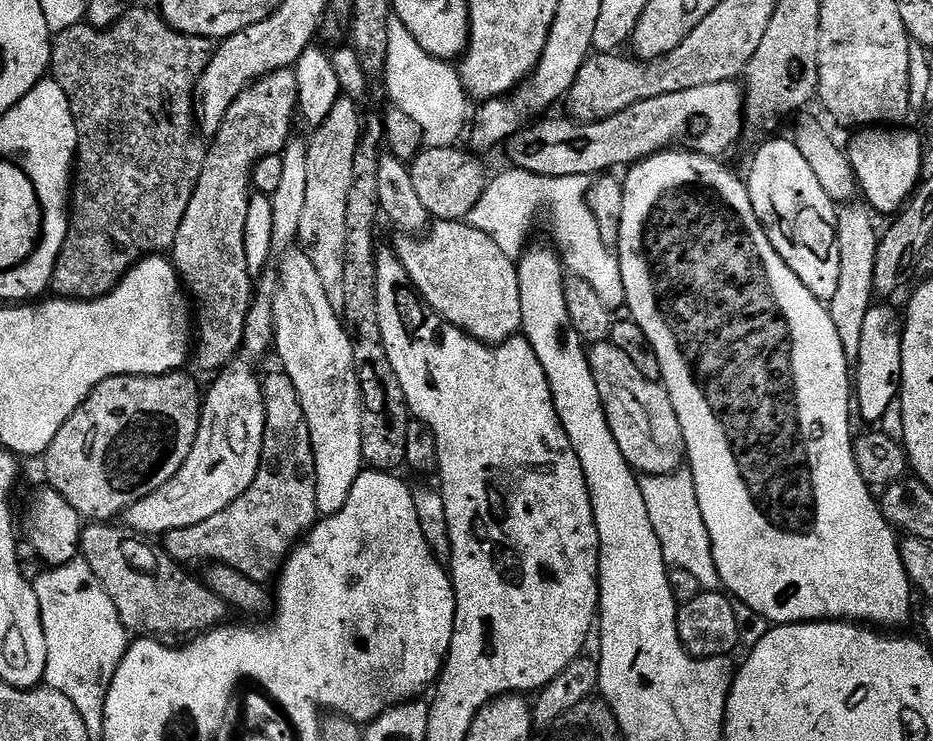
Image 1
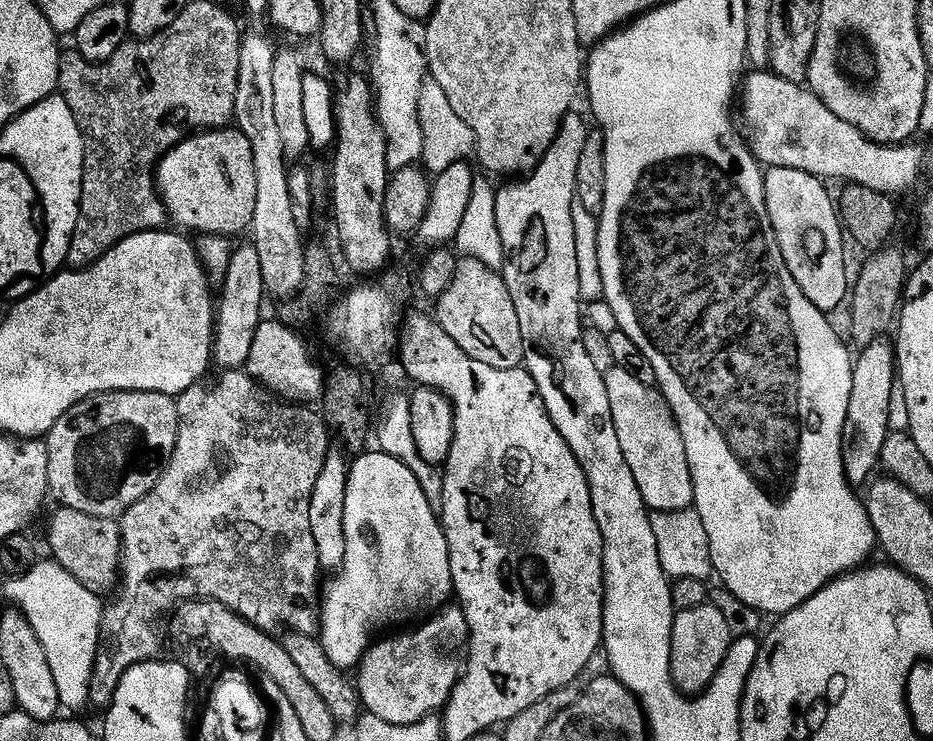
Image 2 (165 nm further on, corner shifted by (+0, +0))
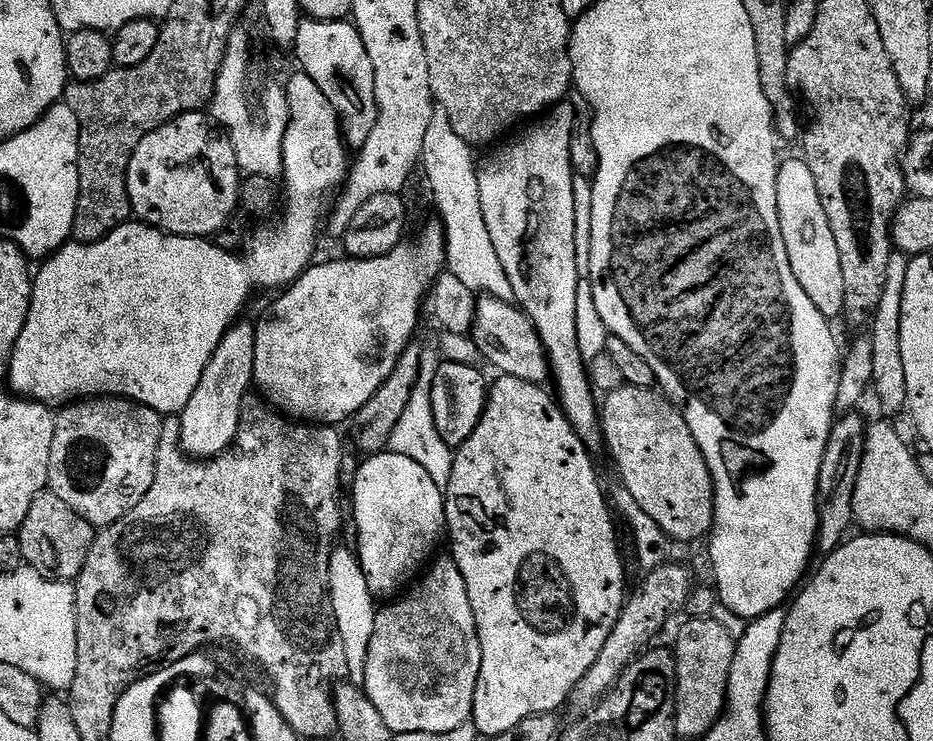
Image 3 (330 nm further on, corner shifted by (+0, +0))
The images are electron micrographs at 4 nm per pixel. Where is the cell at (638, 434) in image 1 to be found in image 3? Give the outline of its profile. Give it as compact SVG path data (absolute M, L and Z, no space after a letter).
M625 386L619 388L610 394L604 396L602 400L602 431L604 434L604 444L606 448L612 451L612 460L616 463L616 468L620 471L619 483L626 490L630 490L630 494L634 494L634 502L638 502L638 506L642 506L642 510L646 510L646 514L650 514L650 518L654 518L654 522L658 522L658 526L662 526L662 530L667 534L669 540L688 544L691 540L700 540L709 535L712 531L712 523L716 520L716 491L714 490L714 482L710 474L710 466L706 464L706 458L702 454L702 450L698 446L698 442L694 442L694 434L690 434L690 426L686 426L686 418L680 413L672 401L659 391L651 388L633 388Z

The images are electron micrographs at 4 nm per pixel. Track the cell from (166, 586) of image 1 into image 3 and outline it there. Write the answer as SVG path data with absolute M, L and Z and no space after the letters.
M45 490L40 493L38 498L34 498L34 506L30 506L30 514L26 514L26 522L22 522L18 535L24 563L31 571L47 576L50 580L72 582L82 574L82 570L86 566L86 558L92 549L94 526L90 522L86 522L86 518L74 514L74 510L70 510L70 506L66 506L66 502L62 502L62 498L55 496L51 490Z

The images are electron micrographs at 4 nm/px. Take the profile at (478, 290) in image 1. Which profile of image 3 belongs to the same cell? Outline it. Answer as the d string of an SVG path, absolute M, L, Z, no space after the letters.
M485 299L477 307L476 327L472 329L470 336L475 340L481 357L485 361L489 360L497 368L497 373L522 378L522 382L541 386L549 383L548 355L544 352L540 335L532 320L519 307L502 300Z

